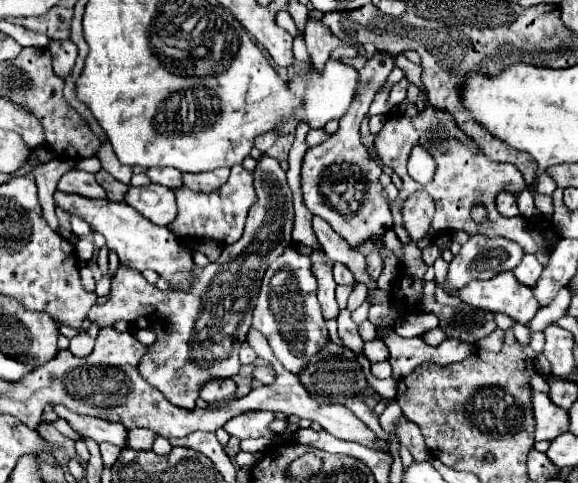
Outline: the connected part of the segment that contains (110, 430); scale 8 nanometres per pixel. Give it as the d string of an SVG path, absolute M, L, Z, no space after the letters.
M54 406L58 418L66 420L82 438L92 438L94 442L112 442L116 446L126 446L126 428L118 422L108 422L96 416L82 416L70 412L68 408Z

